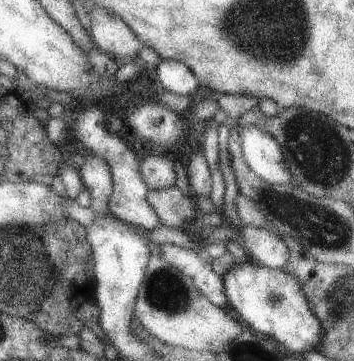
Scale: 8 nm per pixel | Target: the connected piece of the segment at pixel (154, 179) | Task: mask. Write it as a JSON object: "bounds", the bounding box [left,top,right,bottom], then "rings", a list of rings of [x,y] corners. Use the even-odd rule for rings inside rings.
{"bounds":[140,154,176,190],"rings":[[[169,154],[146,156],[140,171],[149,190],[163,190],[176,186],[175,165]]]}

